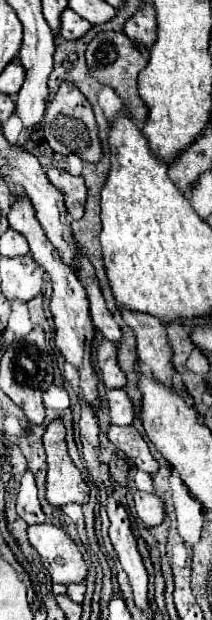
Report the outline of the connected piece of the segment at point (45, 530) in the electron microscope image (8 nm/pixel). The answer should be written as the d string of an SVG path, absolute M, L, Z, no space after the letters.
M50 522L36 524L28 528L28 538L36 552L42 556L42 560L48 564L48 572L54 582L58 584L84 582L88 566L78 546L62 528L52 526Z

